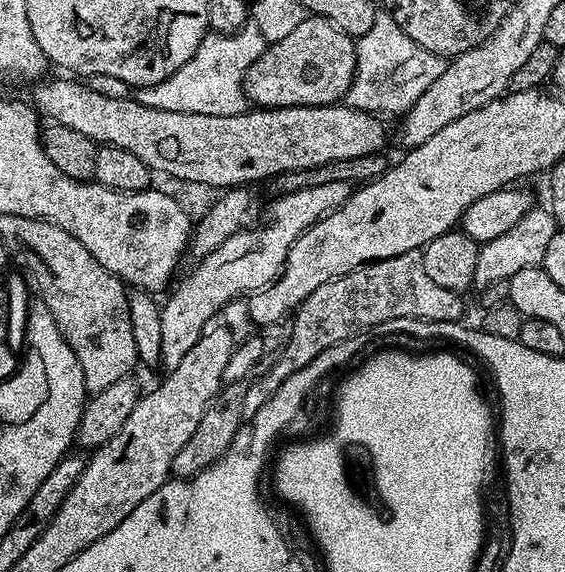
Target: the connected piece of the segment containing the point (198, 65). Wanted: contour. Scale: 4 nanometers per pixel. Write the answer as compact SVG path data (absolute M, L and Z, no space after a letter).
M248 22L234 34L206 33L190 60L159 84L140 87L137 102L163 111L196 112L199 115L231 116L244 113L248 99L242 88L244 74L266 48L266 40L255 23Z

